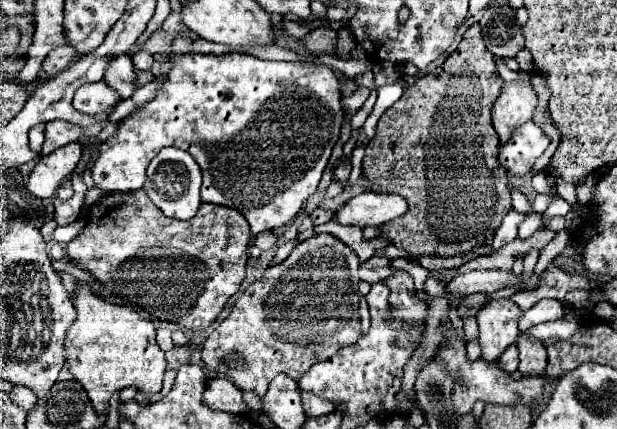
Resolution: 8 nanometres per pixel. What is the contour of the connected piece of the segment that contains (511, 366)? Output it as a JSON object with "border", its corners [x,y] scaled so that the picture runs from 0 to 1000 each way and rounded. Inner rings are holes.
{"border":[[[827,807],[814,830],[810,830],[810,858],[820,862],[823,872],[833,872],[840,862],[840,811]]]}

